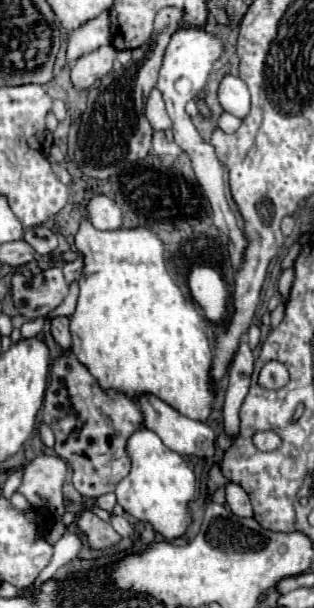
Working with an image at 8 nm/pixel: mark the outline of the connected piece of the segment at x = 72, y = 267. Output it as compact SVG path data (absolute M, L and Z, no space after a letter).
M78 256L74 262L66 262L66 264L62 266L62 272L64 272L64 276L66 276L66 282L68 282L68 284L72 284L74 280L78 280L78 278L80 278L82 264L84 264L84 260Z

